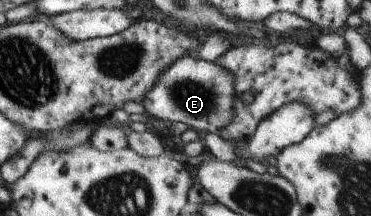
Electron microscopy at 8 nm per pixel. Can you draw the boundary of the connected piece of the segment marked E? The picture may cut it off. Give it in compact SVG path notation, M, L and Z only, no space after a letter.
M185 51L185 54L176 57L156 77L140 104L145 115L161 119L166 125L179 121L195 131L216 133L234 119L235 100L233 74L224 70L217 62L191 57Z

